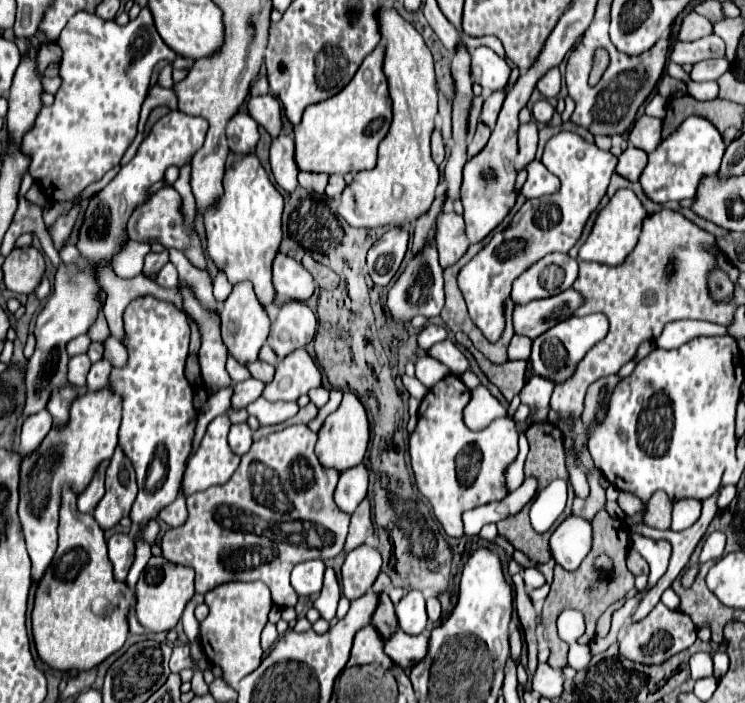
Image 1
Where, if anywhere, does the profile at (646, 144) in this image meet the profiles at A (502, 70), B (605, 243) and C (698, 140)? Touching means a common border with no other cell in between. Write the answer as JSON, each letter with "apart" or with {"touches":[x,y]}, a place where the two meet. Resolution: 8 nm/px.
{"A":"apart","B":"apart","C":{"touches":[657,146]}}

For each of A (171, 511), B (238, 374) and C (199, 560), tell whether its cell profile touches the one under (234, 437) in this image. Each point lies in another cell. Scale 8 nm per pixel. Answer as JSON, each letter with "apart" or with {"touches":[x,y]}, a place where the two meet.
{"A":"apart","B":"apart","C":{"touches":[249,449]}}

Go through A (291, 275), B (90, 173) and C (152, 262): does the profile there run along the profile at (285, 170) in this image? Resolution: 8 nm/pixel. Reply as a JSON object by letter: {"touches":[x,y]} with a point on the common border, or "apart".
{"A":"apart","B":"apart","C":"apart"}

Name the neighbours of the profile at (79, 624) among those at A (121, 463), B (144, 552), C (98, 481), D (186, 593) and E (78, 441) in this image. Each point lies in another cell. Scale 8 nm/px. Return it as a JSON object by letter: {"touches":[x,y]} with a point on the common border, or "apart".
{"A":{"touches":[97,522]},"B":{"touches":[128,586]},"C":{"touches":[78,509]},"D":{"touches":[134,598]},"E":{"touches":[57,526]}}

